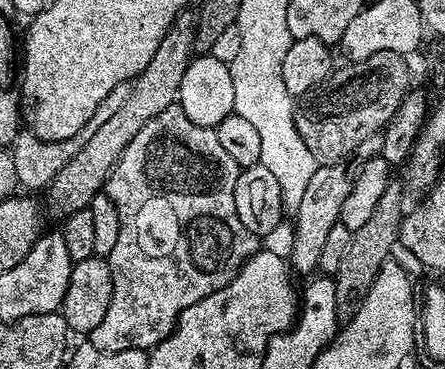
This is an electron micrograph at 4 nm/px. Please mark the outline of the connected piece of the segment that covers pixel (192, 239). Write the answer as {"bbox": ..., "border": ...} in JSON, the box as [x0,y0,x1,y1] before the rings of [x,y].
{"bbox":[89,106,260,353],"border":[[[177,106],[161,110],[161,114],[157,114],[157,118],[153,118],[153,122],[149,122],[149,126],[141,126],[137,138],[133,138],[133,142],[129,142],[129,146],[125,146],[121,158],[115,163],[115,169],[107,176],[105,195],[111,199],[117,210],[119,229],[117,230],[117,242],[105,258],[113,282],[113,294],[109,298],[109,310],[105,310],[105,318],[101,318],[101,326],[97,326],[89,333],[89,343],[92,346],[97,350],[109,353],[129,350],[130,348],[144,350],[154,348],[170,332],[175,331],[175,324],[179,321],[179,315],[182,312],[189,310],[189,306],[193,306],[193,302],[201,302],[201,298],[225,287],[241,270],[245,261],[254,252],[260,251],[260,237],[253,235],[245,226],[241,226],[241,218],[237,218],[237,210],[233,202],[233,190],[237,186],[240,171],[239,164],[233,162],[233,158],[229,158],[228,152],[221,147],[221,141],[217,139],[215,130],[205,126],[197,126],[197,122],[189,122],[185,110],[181,110]]]}

